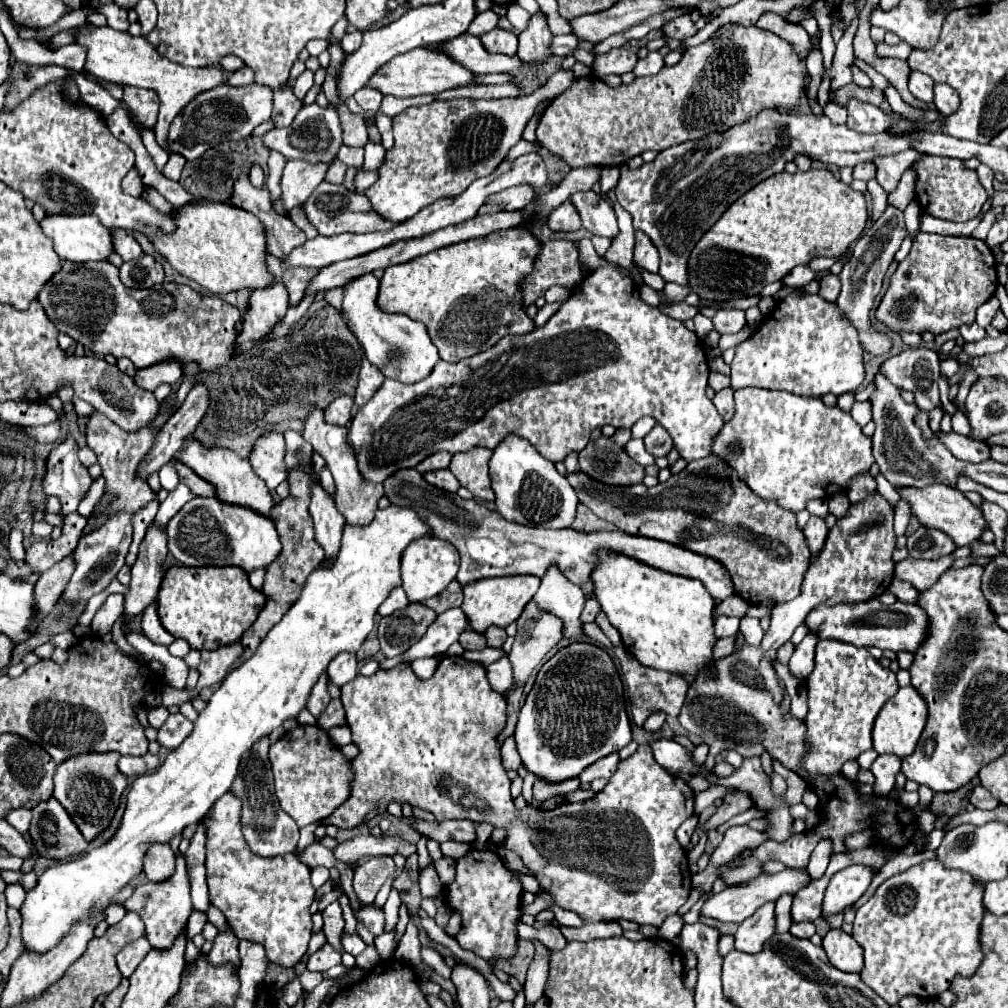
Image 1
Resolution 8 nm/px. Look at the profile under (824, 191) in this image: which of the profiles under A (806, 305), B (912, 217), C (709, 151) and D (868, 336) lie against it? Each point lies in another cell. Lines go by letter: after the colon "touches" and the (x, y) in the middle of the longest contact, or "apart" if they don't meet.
A: apart
B: apart
C: touches (720, 217)
D: touches (863, 231)

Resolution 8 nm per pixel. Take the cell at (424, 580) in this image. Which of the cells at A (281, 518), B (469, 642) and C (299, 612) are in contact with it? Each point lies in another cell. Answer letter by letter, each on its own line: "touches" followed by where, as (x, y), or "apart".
A: apart
B: apart
C: touches (402, 553)

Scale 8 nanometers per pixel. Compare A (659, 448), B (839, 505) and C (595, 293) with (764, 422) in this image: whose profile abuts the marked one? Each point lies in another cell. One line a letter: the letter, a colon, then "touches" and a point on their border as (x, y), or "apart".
A: apart
B: touches (837, 494)
C: touches (712, 437)

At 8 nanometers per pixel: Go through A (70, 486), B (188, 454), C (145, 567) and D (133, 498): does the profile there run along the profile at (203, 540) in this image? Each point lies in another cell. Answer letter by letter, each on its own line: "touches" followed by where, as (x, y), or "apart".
A: apart
B: touches (243, 506)
C: touches (167, 539)
D: apart

